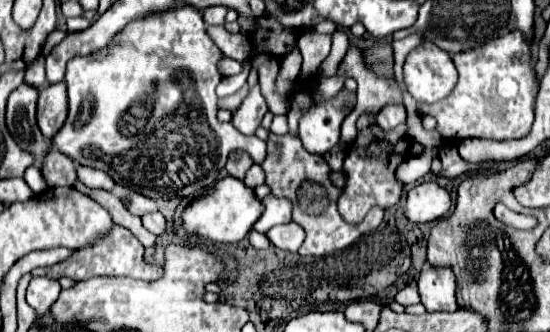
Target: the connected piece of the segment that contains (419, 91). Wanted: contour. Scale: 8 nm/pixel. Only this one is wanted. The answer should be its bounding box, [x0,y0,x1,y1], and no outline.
[404,41,458,103]

